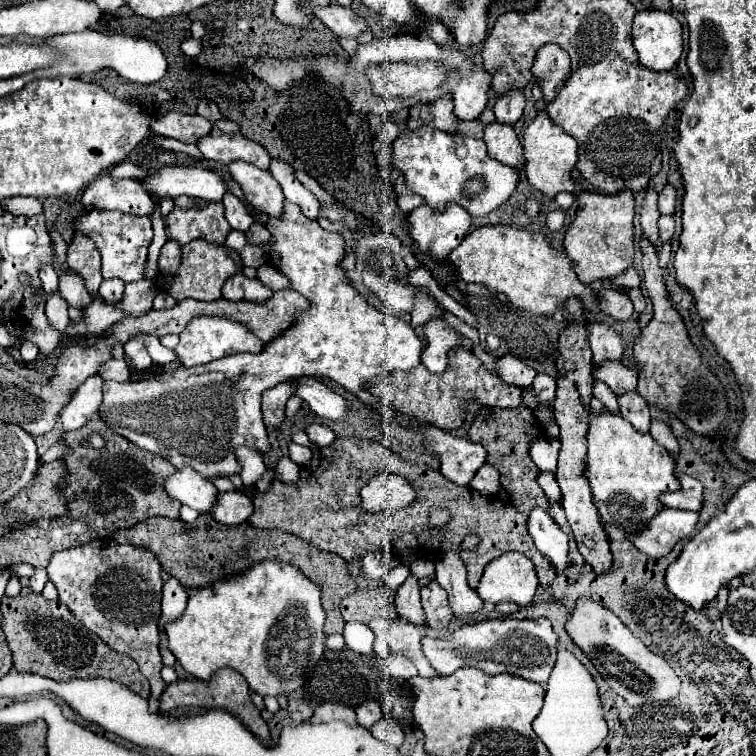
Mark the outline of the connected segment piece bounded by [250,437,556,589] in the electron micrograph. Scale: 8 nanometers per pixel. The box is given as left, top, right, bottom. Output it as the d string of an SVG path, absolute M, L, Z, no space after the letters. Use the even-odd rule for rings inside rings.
M338 437L330 447L314 445L312 451L312 461L300 467L298 485L284 487L280 481L272 481L264 495L254 497L254 513L250 517L252 525L260 529L282 529L294 533L310 545L336 553L346 561L374 551L386 551L400 561L406 557L406 551L414 553L416 559L440 561L448 551L458 551L462 563L466 565L468 585L472 589L478 585L486 563L508 551L520 551L534 561L542 589L548 589L556 579L556 571L552 571L548 559L544 559L532 543L532 535L528 533L526 525L528 517L498 495L484 497L470 487L456 485L448 481L438 469L432 469L426 463L404 461L390 447L370 439ZM384 471L404 477L416 489L416 499L392 515L370 513L360 507L360 483L364 483L364 479L370 481ZM444 491L446 497L436 497ZM434 509L448 509L450 521L444 527L428 525L430 511ZM468 533L476 533L482 539L476 551L460 549L460 543Z

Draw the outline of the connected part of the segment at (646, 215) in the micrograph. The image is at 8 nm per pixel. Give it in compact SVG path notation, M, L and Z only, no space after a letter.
M648 187L646 191L646 197L644 197L644 203L642 203L642 213L640 213L640 225L642 225L642 231L644 235L648 237L648 241L656 247L656 251L662 249L662 239L660 239L660 231L658 231L658 217L660 217L660 211L658 211L658 193L654 189Z

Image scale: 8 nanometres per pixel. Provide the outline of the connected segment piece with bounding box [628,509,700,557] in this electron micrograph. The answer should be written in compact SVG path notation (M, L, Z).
M664 509L648 521L648 531L628 535L628 539L648 557L664 557L678 541L686 539L694 531L698 517L700 515L694 511Z

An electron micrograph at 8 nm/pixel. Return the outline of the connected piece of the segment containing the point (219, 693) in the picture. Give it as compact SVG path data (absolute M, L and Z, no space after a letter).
M220 669L208 683L206 681L198 681L198 679L186 679L186 681L176 681L176 683L166 685L166 691L162 693L162 699L160 699L160 711L162 713L174 713L176 709L188 709L188 707L230 711L258 739L262 739L262 741L270 739L270 729L268 729L266 721L260 717L260 711L256 709L256 705L250 699L250 689L248 689L246 679L234 669Z

